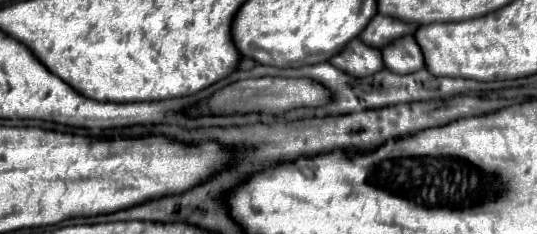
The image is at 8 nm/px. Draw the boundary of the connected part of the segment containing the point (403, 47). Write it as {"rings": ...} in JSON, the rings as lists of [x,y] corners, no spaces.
{"rings":[[[414,36],[396,38],[392,44],[380,48],[380,54],[384,66],[392,68],[392,72],[418,72],[424,68],[424,58]]]}

